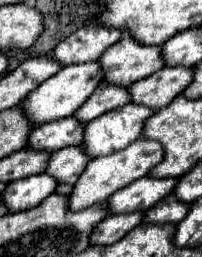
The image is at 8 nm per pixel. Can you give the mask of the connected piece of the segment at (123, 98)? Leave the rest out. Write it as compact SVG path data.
M101 84L97 88L97 92L91 96L91 100L87 100L87 104L83 104L83 108L79 108L79 112L75 112L75 116L79 116L79 120L83 120L83 122L89 122L109 110L129 104L129 100L131 100L131 96L125 86Z

